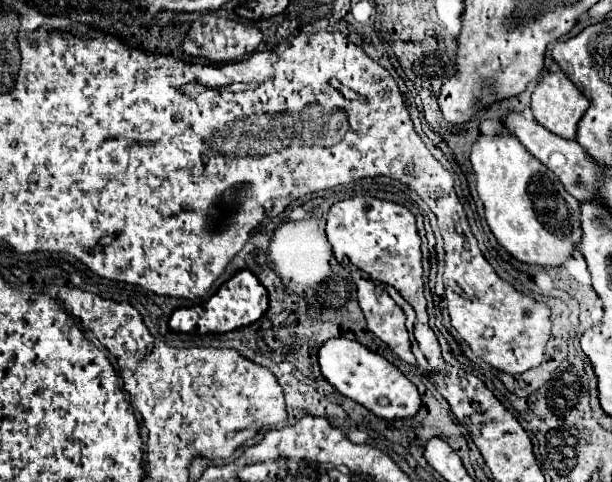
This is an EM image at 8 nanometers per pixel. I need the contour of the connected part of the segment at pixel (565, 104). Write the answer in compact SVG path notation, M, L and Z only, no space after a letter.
M559 70L559 72L547 72L541 82L537 84L535 92L531 94L531 112L533 118L547 128L549 132L567 138L567 140L575 140L577 134L577 122L581 120L581 116L585 114L585 110L589 108L589 100L579 92L577 86L573 86L573 82Z

